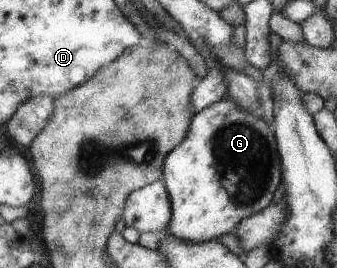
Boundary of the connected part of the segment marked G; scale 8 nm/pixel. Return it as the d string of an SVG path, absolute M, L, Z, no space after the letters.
M218 100L194 113L181 144L170 150L161 168L162 181L171 202L171 215L163 234L195 243L218 240L222 234L232 232L243 219L268 206L280 182L281 169L275 134L270 129L262 119L228 100Z

